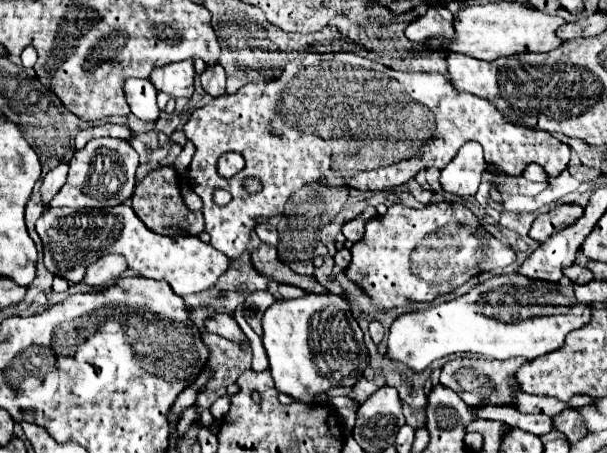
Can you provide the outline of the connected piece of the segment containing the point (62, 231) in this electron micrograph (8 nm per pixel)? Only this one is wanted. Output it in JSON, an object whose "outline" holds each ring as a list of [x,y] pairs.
{"outline":[[[129,205],[101,207],[101,211],[73,211],[67,207],[59,207],[59,209],[49,207],[49,211],[43,211],[43,215],[37,221],[37,235],[41,237],[41,243],[43,243],[43,263],[45,263],[47,271],[57,275],[57,277],[67,279],[69,285],[81,283],[87,267],[91,263],[95,263],[97,259],[101,259],[103,255],[119,253],[119,255],[127,257],[129,269],[133,269],[137,275],[151,277],[157,281],[167,281],[173,287],[173,291],[183,297],[189,293],[205,291],[211,285],[215,285],[219,275],[225,273],[229,263],[231,263],[221,251],[213,249],[211,245],[203,243],[197,237],[181,237],[181,235],[179,237],[167,237],[167,235],[157,235],[157,233],[149,231]]]}

